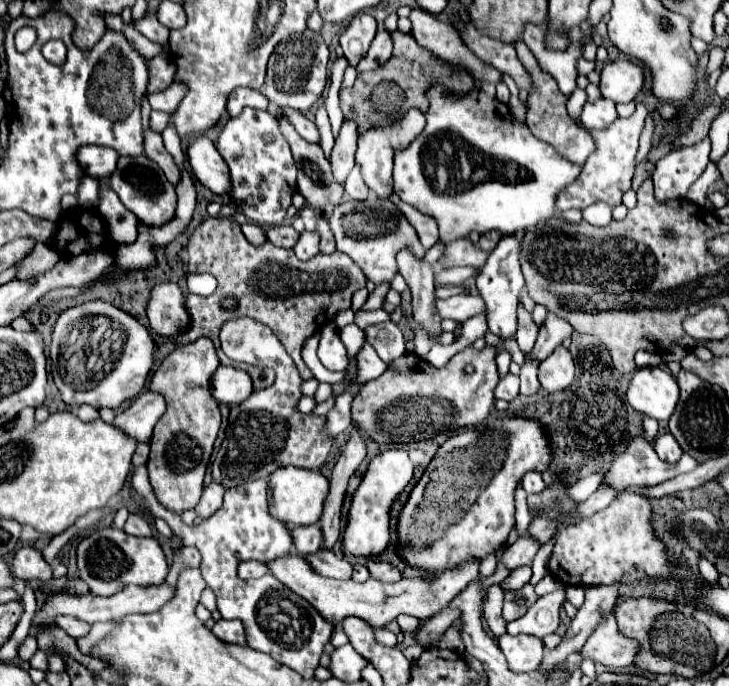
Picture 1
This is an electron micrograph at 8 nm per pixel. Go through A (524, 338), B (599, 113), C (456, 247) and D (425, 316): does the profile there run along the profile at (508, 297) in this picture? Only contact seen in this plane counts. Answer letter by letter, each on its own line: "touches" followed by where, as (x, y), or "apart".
A: touches (517, 320)
B: apart
C: touches (484, 263)
D: apart

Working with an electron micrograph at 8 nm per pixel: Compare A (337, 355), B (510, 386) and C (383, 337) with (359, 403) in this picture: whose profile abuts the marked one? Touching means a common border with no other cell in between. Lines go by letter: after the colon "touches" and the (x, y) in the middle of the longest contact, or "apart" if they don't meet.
A: apart
B: touches (497, 387)
C: touches (396, 357)

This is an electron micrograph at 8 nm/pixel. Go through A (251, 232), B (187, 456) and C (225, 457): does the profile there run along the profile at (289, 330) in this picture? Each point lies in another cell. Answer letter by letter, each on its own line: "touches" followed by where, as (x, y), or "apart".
A: touches (246, 237)
B: touches (211, 341)
C: touches (263, 324)

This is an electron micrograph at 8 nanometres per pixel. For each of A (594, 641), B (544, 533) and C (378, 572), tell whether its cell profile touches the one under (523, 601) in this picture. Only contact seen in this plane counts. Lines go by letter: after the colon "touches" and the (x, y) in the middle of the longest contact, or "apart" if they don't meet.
A: apart
B: apart
C: apart

